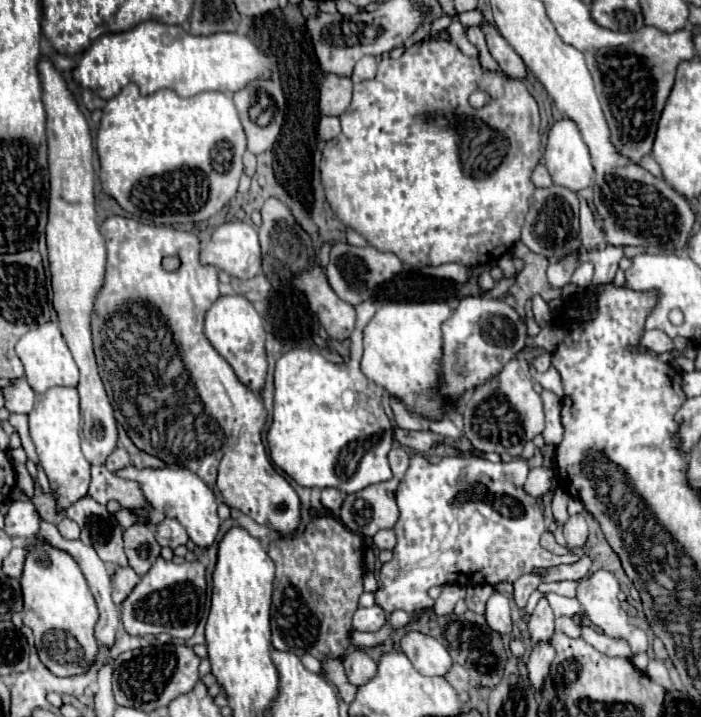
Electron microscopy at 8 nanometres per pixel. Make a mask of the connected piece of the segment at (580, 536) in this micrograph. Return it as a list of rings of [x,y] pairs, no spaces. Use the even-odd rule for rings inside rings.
[[[574,515],[568,519],[568,523],[564,525],[564,537],[566,537],[566,547],[570,551],[574,549],[582,549],[588,541],[588,525],[584,521],[582,515]]]

